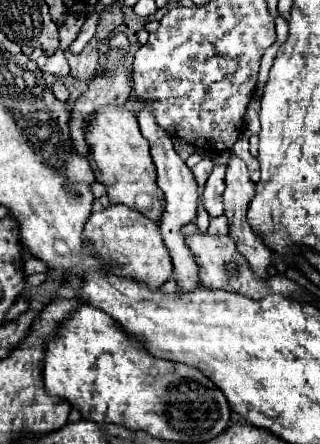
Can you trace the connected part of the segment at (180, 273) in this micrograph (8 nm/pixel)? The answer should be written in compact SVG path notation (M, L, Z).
M148 101L142 103L142 109L138 113L138 125L140 125L142 135L150 143L150 155L152 155L156 171L158 171L158 187L164 191L164 199L166 199L166 209L164 209L162 219L160 219L160 229L162 229L162 239L164 239L164 243L166 243L166 247L170 251L172 263L174 263L174 275L172 277L178 281L180 291L192 291L192 287L198 285L196 261L192 259L192 253L188 251L188 247L184 243L184 235L180 235L180 227L184 223L194 221L200 191L198 191L198 185L196 185L196 179L194 179L192 171L186 167L186 163L174 151L174 143L172 143L170 135L156 123L154 113L148 109Z

